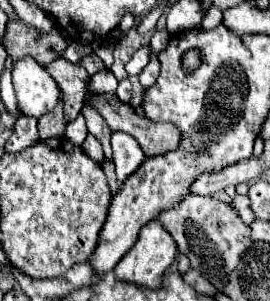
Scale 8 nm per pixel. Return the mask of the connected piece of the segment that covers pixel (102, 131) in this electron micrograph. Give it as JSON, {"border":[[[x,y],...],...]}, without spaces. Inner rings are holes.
{"border":[[[91,106],[83,108],[83,116],[87,120],[87,128],[89,132],[101,142],[105,158],[111,158],[111,130],[107,126],[107,122],[101,118],[101,114],[97,114],[97,110],[93,110]]]}

